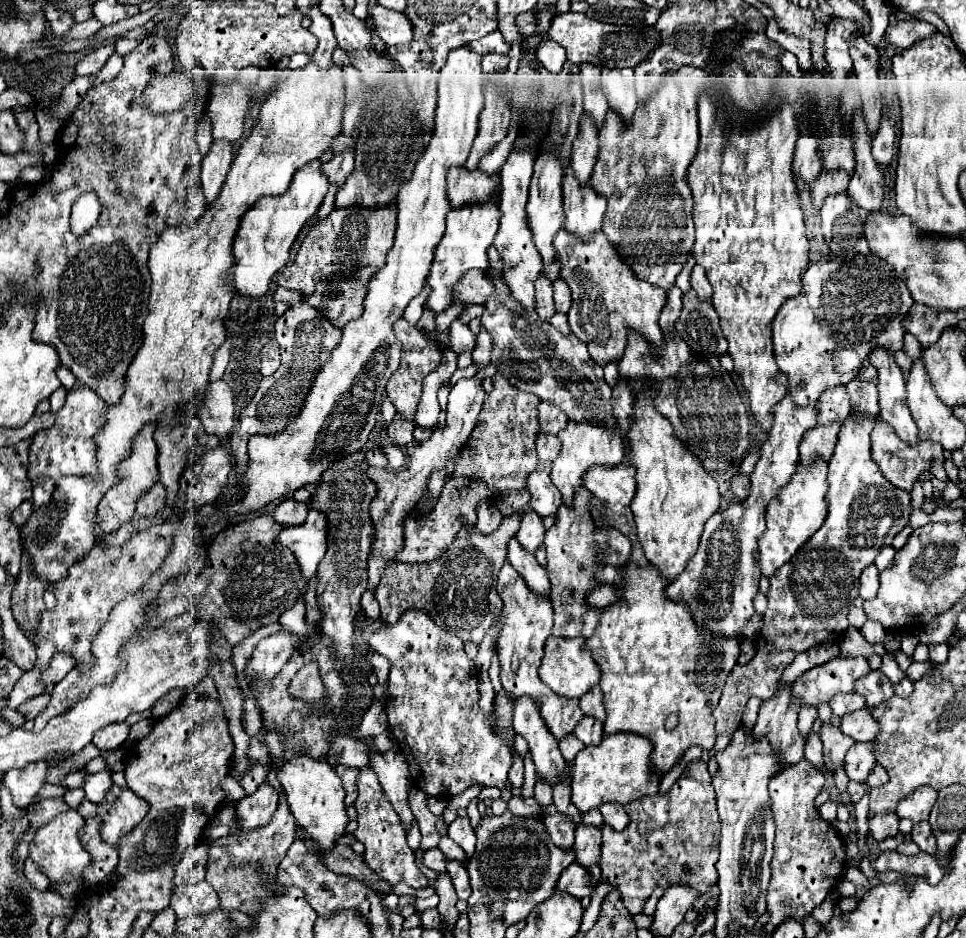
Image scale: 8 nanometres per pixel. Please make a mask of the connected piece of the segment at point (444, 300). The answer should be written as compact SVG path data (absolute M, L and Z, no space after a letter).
M493 199L489 203L463 205L461 209L451 209L447 213L447 231L445 231L445 237L441 239L441 245L437 245L437 249L435 249L433 267L427 275L427 285L431 287L431 291L427 295L425 307L429 311L439 315L455 303L455 297L453 297L455 295L455 283L461 281L465 271L469 271L469 269L487 271L489 263L487 263L485 251L493 243L493 237L499 229L499 217L501 217L501 211L493 203Z

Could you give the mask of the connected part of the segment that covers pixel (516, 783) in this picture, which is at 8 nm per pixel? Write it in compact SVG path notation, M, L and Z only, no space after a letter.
M513 753L513 765L511 765L511 771L509 771L509 783L513 787L521 787L523 783L523 759Z

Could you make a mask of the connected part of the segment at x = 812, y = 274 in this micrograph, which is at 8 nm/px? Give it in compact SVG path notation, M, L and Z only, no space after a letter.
M853 255L851 259L833 259L809 265L803 273L803 291L797 297L787 299L773 319L775 361L789 377L789 397L801 407L815 403L823 391L847 385L875 345L897 343L897 349L901 349L905 335L901 321L909 313L911 305L913 297L907 285L877 255Z

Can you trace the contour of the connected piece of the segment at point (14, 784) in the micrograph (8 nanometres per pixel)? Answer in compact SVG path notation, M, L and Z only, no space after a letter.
M35 761L33 765L25 765L23 769L9 769L3 777L3 783L11 791L13 803L21 809L27 809L47 783L45 775L47 775L47 763Z

